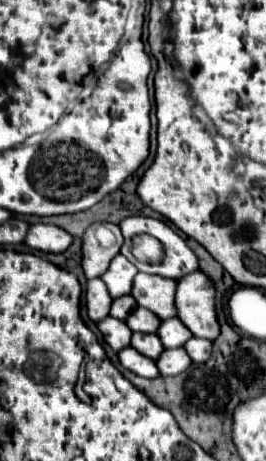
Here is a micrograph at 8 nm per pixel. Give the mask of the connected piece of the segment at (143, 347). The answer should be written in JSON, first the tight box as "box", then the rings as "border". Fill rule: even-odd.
{"box":[130,332,164,356],"border":[[[134,332],[132,334],[132,340],[130,340],[130,346],[136,348],[140,354],[148,356],[148,354],[160,354],[164,350],[160,338],[156,334],[142,334],[142,332]]]}

